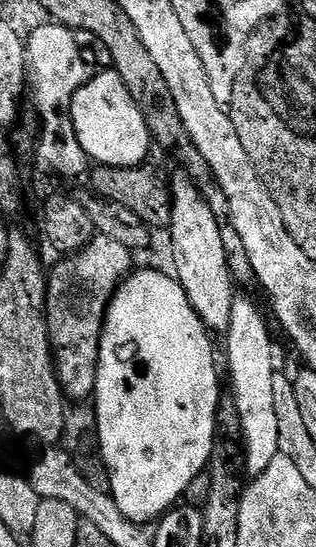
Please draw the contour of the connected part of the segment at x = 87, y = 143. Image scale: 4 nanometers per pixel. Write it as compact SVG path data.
M101 69L78 89L73 98L73 127L86 156L102 167L139 167L151 148L147 121L131 97L123 77L112 69Z

